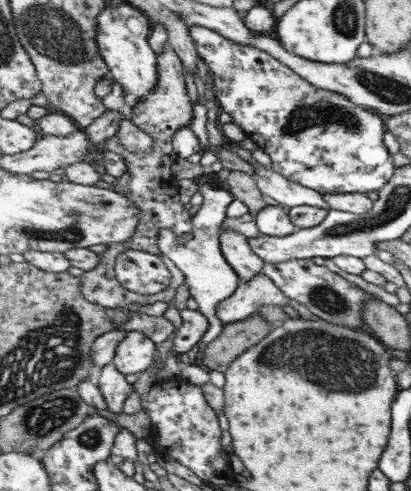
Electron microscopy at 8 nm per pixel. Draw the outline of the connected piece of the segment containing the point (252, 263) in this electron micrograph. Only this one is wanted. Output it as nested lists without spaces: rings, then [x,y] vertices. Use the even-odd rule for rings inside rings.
[[[235,230],[220,232],[223,255],[243,282],[251,282],[265,267],[265,261],[252,250],[247,236]]]

